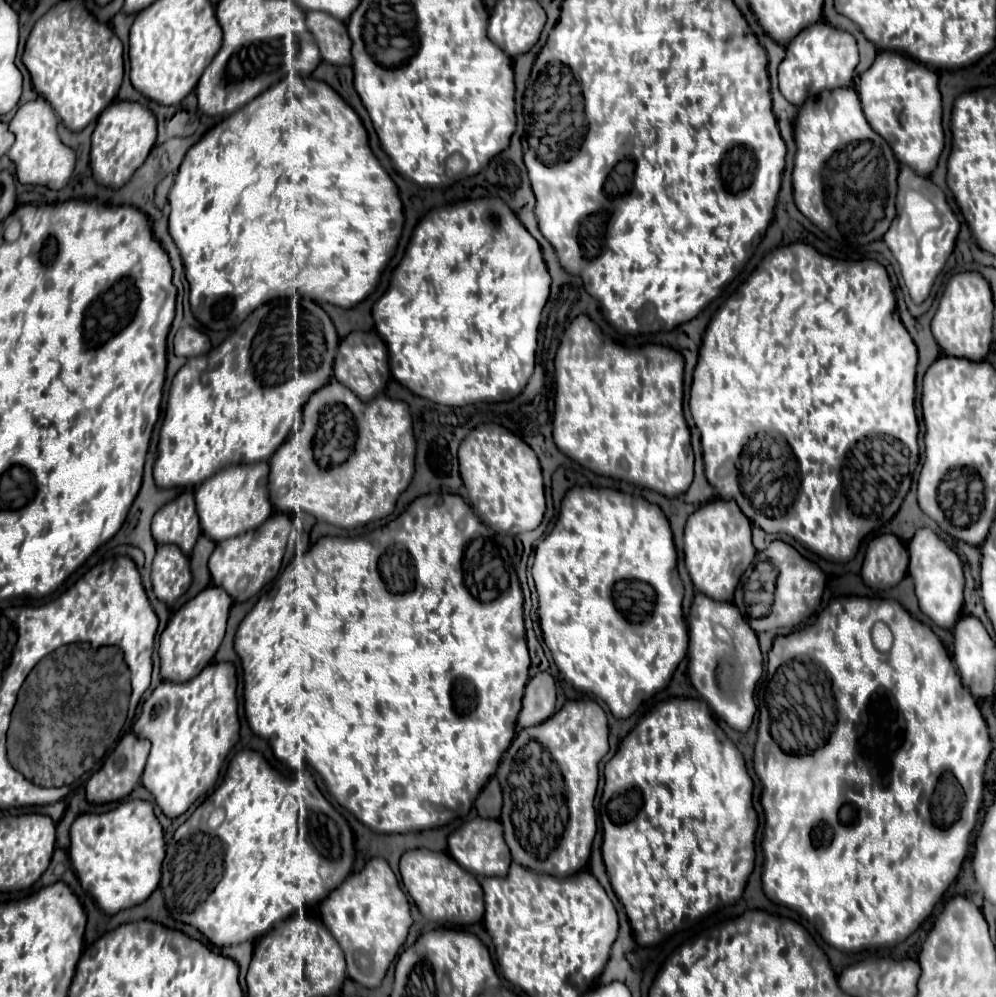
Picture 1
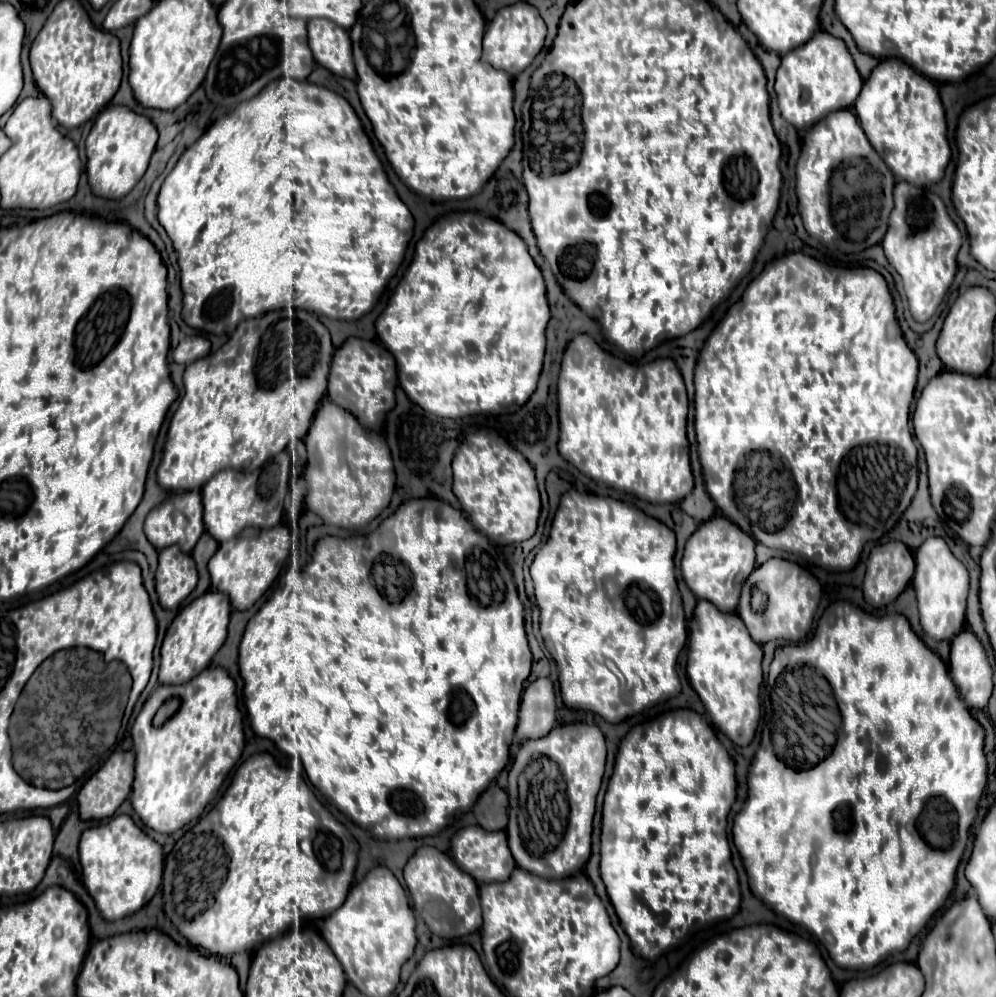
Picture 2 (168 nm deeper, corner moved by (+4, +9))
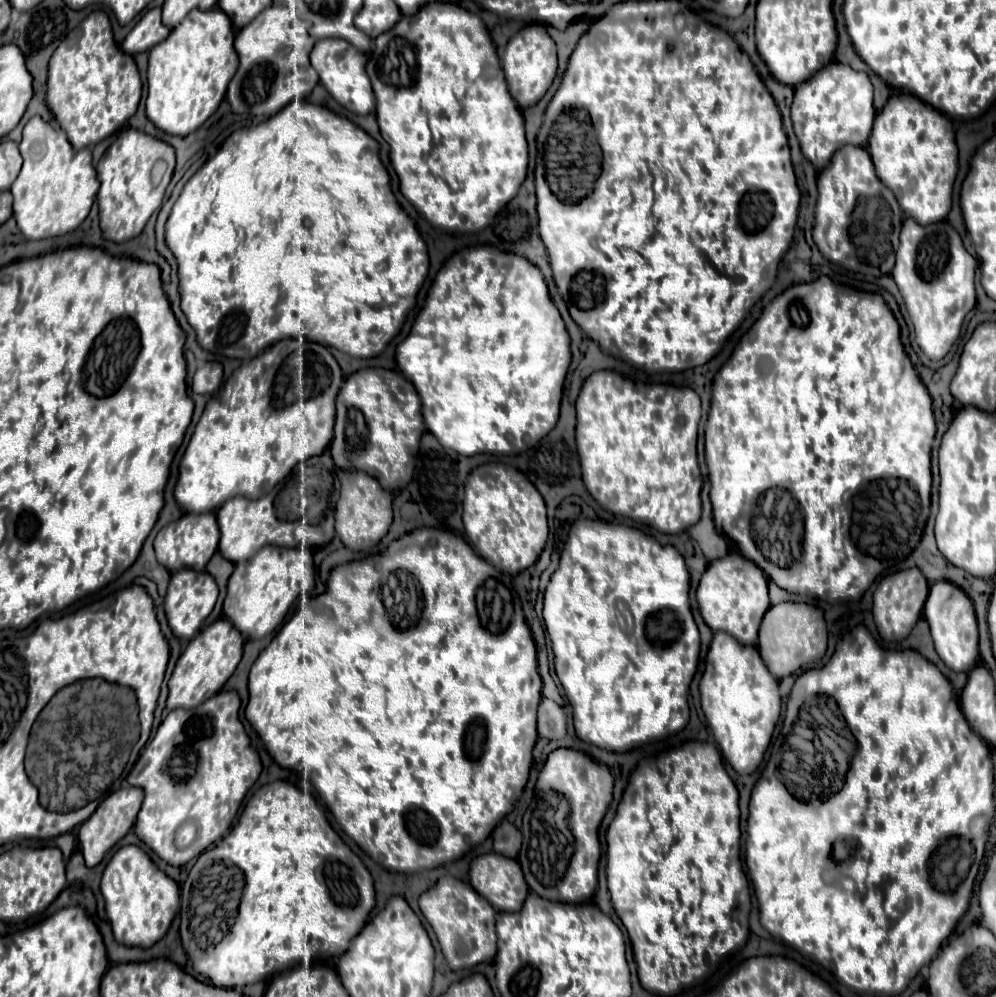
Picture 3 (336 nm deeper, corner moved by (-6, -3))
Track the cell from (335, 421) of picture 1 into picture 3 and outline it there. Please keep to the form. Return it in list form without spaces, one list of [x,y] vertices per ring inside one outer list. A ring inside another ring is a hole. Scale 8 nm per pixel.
[[[338,472],[338,478],[342,492],[336,506],[336,534],[346,548],[354,552],[368,550],[386,536],[392,524],[392,494],[382,490],[378,480],[364,472]]]

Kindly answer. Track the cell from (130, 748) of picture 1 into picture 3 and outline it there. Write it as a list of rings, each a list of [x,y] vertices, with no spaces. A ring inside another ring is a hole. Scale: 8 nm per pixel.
[[[126,786],[126,788],[110,794],[110,796],[96,808],[96,812],[80,826],[80,830],[78,830],[78,844],[80,844],[80,852],[82,852],[84,860],[86,860],[86,866],[90,866],[90,868],[98,866],[98,864],[104,860],[104,856],[108,854],[108,850],[110,850],[114,844],[118,844],[118,842],[128,834],[128,830],[132,828],[132,824],[136,822],[136,816],[138,816],[138,812],[140,812],[142,798],[144,798],[144,794],[142,794],[140,788]]]

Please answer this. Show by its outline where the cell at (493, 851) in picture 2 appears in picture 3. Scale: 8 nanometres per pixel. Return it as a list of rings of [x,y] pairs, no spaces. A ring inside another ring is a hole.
[[[484,854],[470,866],[470,884],[498,912],[516,912],[528,896],[528,884],[516,860]]]

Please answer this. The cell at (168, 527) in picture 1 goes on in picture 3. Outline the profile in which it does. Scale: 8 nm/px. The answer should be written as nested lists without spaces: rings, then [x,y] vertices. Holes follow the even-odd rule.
[[[212,512],[208,514],[186,514],[178,522],[172,522],[164,526],[154,542],[156,548],[156,558],[162,566],[166,566],[170,572],[188,568],[188,570],[204,570],[212,554],[218,550],[218,540],[220,540],[220,530],[216,516]]]

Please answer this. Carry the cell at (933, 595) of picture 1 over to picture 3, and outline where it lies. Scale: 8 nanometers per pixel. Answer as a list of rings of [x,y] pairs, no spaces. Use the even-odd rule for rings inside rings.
[[[936,582],[930,588],[926,608],[924,608],[924,616],[930,624],[932,640],[934,640],[936,652],[942,658],[942,662],[954,672],[966,672],[968,674],[978,664],[980,656],[978,656],[976,612],[974,612],[974,604],[966,596],[966,592],[960,590],[958,586],[950,584],[950,582]]]

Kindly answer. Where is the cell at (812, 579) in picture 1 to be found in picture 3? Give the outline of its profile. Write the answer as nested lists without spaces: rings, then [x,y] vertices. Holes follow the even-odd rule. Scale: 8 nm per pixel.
[[[778,604],[772,606],[760,626],[760,656],[770,670],[774,678],[784,678],[794,674],[800,666],[810,664],[826,654],[826,642],[828,642],[828,632],[826,632],[826,622],[822,610],[816,610],[814,606],[808,604]]]

